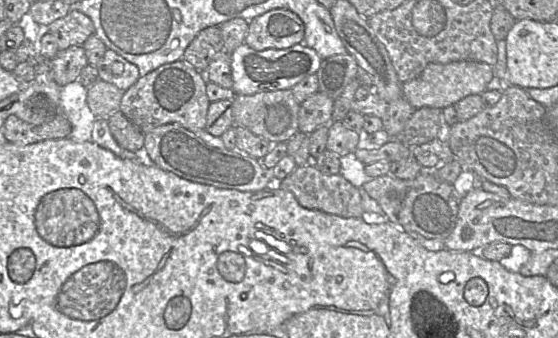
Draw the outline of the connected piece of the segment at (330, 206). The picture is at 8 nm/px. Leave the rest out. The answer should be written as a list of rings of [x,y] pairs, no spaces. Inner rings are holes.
[[[302,165],[279,182],[281,189],[291,192],[298,203],[312,210],[343,218],[360,218],[364,212],[360,191],[340,174],[327,175],[315,166]]]

